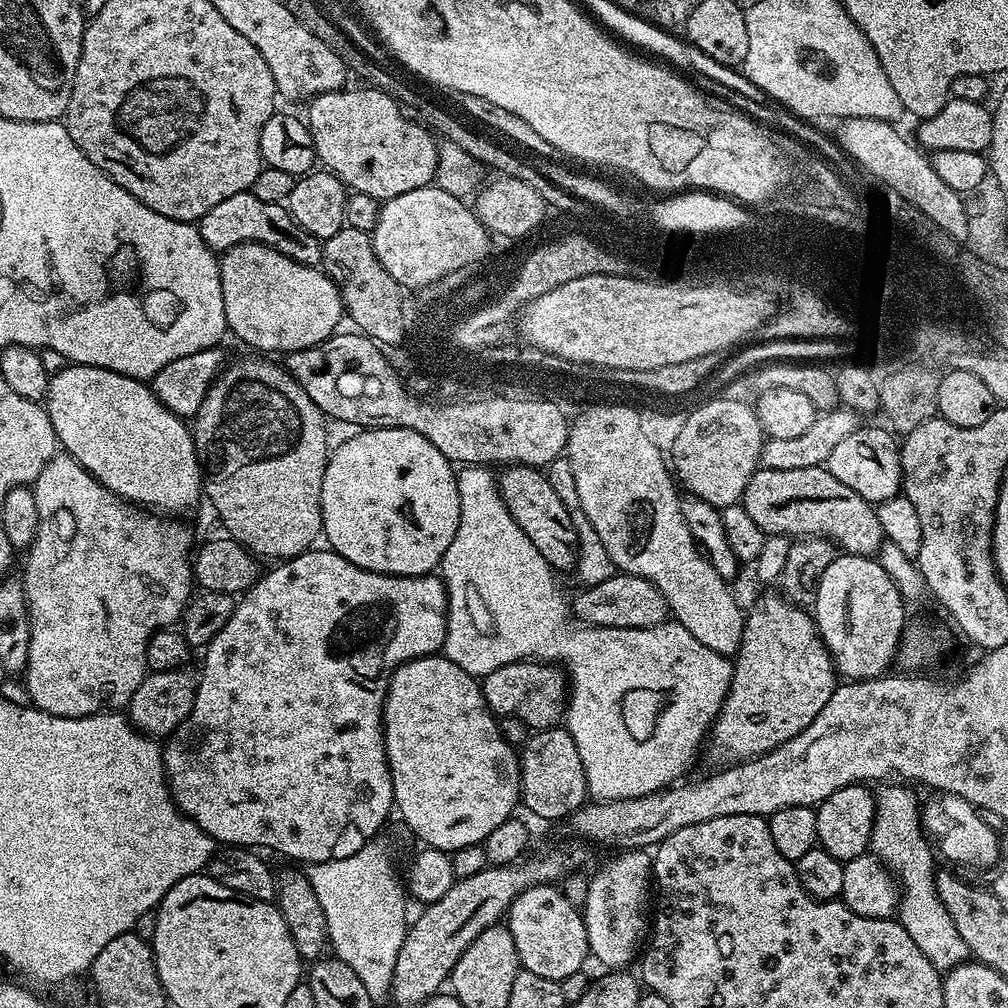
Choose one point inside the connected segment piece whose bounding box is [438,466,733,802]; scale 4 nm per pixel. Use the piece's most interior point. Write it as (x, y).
(641, 700)

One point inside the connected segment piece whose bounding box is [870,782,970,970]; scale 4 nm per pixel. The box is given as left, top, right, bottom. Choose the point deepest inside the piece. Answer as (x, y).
(898, 839)

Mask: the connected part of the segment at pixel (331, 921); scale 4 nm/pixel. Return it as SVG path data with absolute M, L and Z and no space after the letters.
M373 838L354 854L325 864L309 864L306 875L322 910L326 913L328 943L336 959L358 974L362 985L375 1002L382 1001L392 990L394 962L406 931L404 900L406 892L396 878L392 856L379 839Z

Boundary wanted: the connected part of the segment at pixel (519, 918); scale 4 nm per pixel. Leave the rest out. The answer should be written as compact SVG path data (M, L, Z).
M551 883L539 884L515 896L506 913L506 927L514 938L514 946L518 946L518 958L523 971L530 974L539 974L541 978L550 978L559 982L570 974L581 971L585 967L584 959L589 959L588 933L581 909L571 905L560 893L559 887Z

